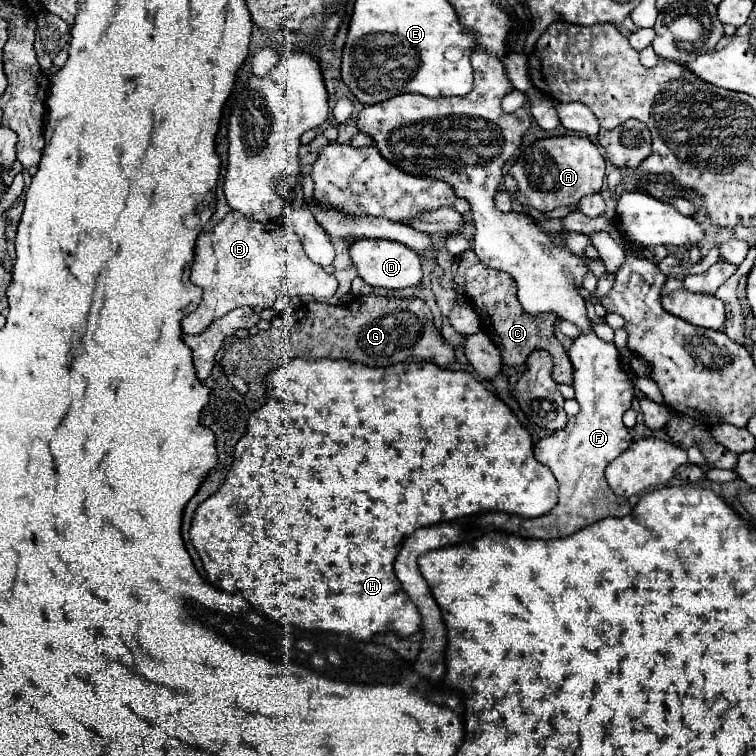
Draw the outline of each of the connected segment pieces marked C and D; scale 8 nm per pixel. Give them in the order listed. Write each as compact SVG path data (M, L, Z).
M466 250L460 258L460 264L456 268L456 278L454 278L456 288L464 288L476 308L476 312L482 316L482 322L486 322L488 332L492 334L494 344L502 352L502 362L506 366L520 366L526 362L530 352L534 348L542 348L552 352L554 356L554 380L558 384L574 384L574 368L570 364L570 358L566 350L562 348L560 340L554 336L554 326L550 326L550 320L556 320L554 314L538 314L532 316L524 312L524 308L518 304L516 290L514 290L514 280L506 276L504 272L486 268L480 264L478 256L472 250Z
M362 238L356 244L350 246L350 256L352 262L358 270L358 276L370 284L370 286L378 286L378 288L408 288L408 286L418 286L422 282L422 264L420 264L420 256L406 248L404 244L392 242L392 240L370 240L370 238Z

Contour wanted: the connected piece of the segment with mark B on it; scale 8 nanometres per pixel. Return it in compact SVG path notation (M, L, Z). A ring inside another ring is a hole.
M230 212L212 230L202 232L198 236L198 250L194 250L196 256L194 256L190 280L196 286L204 288L204 296L198 308L182 320L184 334L192 334L192 336L202 334L212 320L228 314L238 306L272 308L274 298L282 294L292 298L334 296L338 288L336 276L326 274L322 266L314 264L304 254L302 242L298 236L292 236L292 238L284 236L284 234L296 234L296 232L280 232L278 226L284 226L284 224L280 222L260 224L240 212ZM268 238L274 238L274 240L270 242Z

